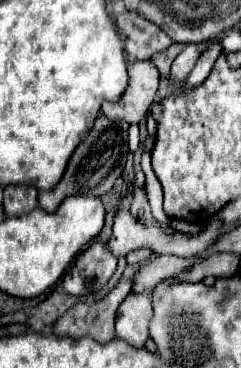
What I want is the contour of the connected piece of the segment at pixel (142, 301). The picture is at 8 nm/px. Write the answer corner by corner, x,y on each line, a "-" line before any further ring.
129,293
117,309
115,333
133,347
143,347
149,337
149,321
153,315
151,297
147,293

